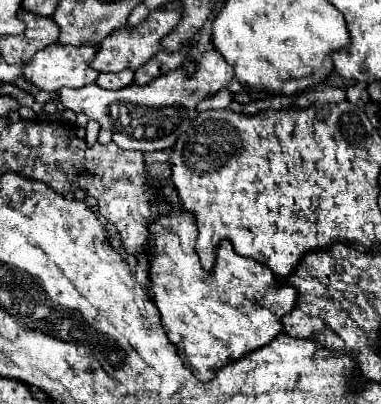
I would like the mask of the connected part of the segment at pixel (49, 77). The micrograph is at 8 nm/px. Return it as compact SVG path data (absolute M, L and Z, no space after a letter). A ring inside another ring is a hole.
M55 42L43 48L39 54L35 54L29 64L25 64L23 76L45 92L57 92L63 86L81 88L95 82L99 76L99 70L93 70L93 66L89 66L95 54L97 54L97 46L65 46L65 44Z

